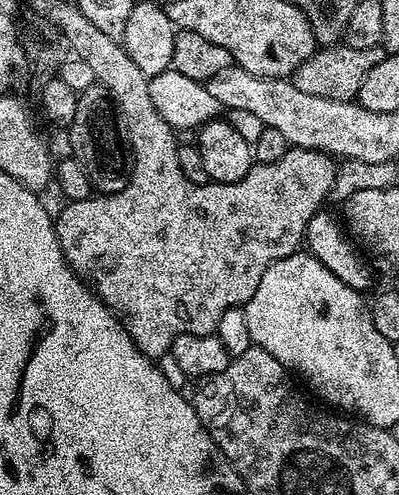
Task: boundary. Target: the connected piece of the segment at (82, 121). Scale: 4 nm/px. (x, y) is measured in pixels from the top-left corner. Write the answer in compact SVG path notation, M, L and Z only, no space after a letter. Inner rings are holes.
M98 83L85 87L85 91L79 94L77 99L77 115L73 115L73 123L69 126L71 133L70 156L75 157L87 168L87 174L91 180L92 190L100 194L116 193L125 188L131 182L131 144L125 132L125 126L119 119L119 112L115 110L115 104L105 85Z

